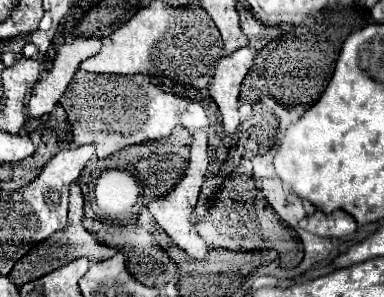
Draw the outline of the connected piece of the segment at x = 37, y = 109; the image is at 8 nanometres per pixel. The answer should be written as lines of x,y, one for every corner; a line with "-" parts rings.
72,38
64,42
54,58
54,66
48,72
48,76
34,84
28,100
28,112
30,116
42,116
54,110
58,104
58,98
70,84
74,72
78,70
80,62
98,54
100,50
100,38

